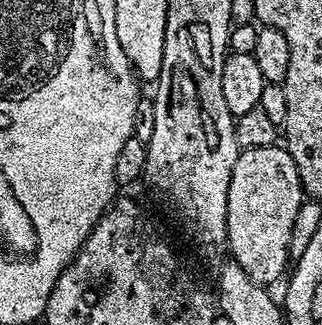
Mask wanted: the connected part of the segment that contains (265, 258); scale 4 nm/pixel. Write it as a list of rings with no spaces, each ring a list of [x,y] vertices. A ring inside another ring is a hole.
[[[273,146],[241,151],[230,178],[226,248],[231,259],[255,283],[271,286],[280,275],[285,275],[284,266],[290,262],[290,230],[294,230],[294,218],[298,218],[298,210],[305,199],[298,166],[294,166],[294,158],[290,158],[287,148]]]

